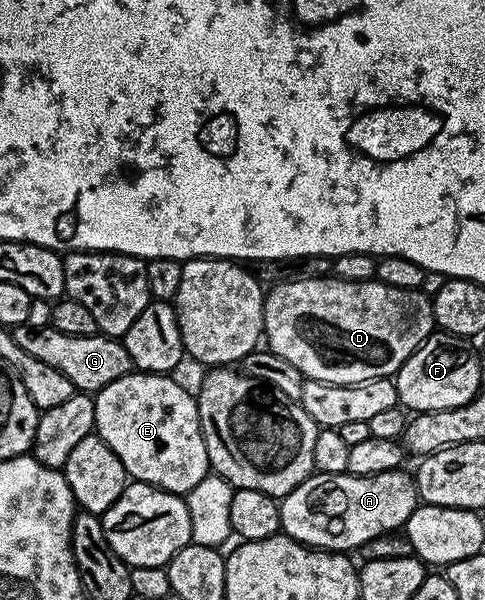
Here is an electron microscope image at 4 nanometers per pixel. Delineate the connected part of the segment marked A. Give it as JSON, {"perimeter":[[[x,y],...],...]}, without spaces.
{"perimeter":[[[397,468],[386,473],[372,474],[370,477],[357,477],[349,472],[315,472],[308,479],[304,479],[304,483],[297,485],[287,497],[281,498],[281,532],[302,545],[309,545],[312,549],[346,553],[358,550],[364,543],[380,535],[401,530],[412,515],[412,511],[420,504],[413,476],[409,472],[407,474],[402,472],[401,468]]]}

